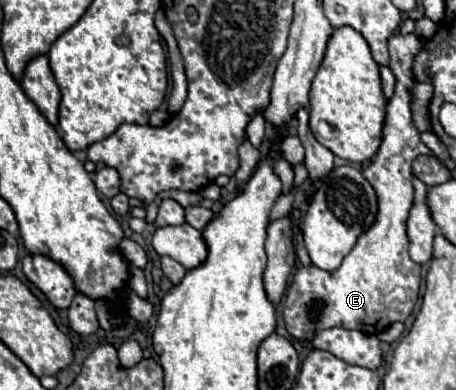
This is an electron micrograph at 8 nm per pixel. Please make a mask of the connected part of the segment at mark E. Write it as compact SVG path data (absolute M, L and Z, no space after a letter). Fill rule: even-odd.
M395 33L389 39L391 71L395 73L397 85L395 93L387 103L387 117L383 127L383 143L379 153L363 169L365 179L373 185L377 193L377 215L373 225L359 235L351 253L343 259L341 267L335 271L323 271L315 265L299 267L293 275L293 281L287 289L283 319L287 331L297 339L309 339L317 329L329 329L337 325L351 325L351 329L375 335L381 333L395 321L405 321L417 301L419 283L421 283L421 265L409 257L409 239L405 233L405 221L413 203L413 173L411 163L417 155L429 153L421 143L421 133L413 123L411 101L413 101L413 61L419 51L425 47L425 39L417 33L401 35ZM403 287L403 305L387 307L385 293Z

